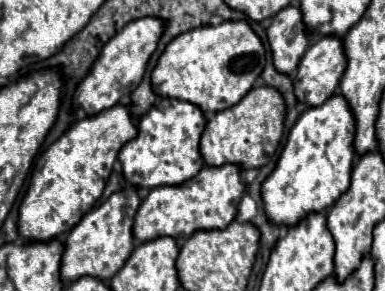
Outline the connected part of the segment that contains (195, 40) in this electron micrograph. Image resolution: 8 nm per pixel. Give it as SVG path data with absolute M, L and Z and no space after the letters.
M224 21L218 27L206 25L172 39L152 71L152 91L196 105L212 115L236 105L254 85L266 63L266 49L246 21Z

